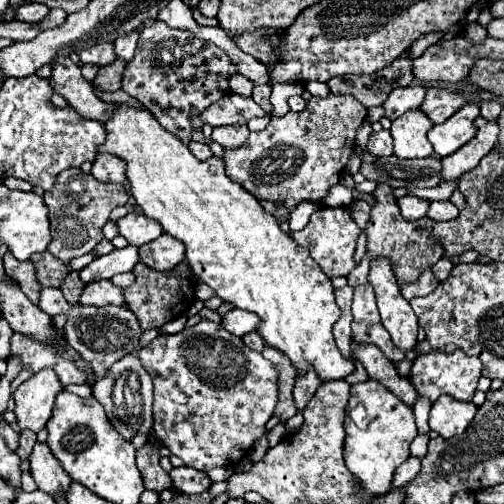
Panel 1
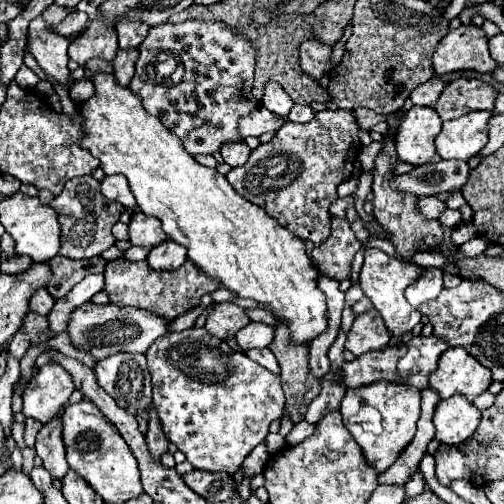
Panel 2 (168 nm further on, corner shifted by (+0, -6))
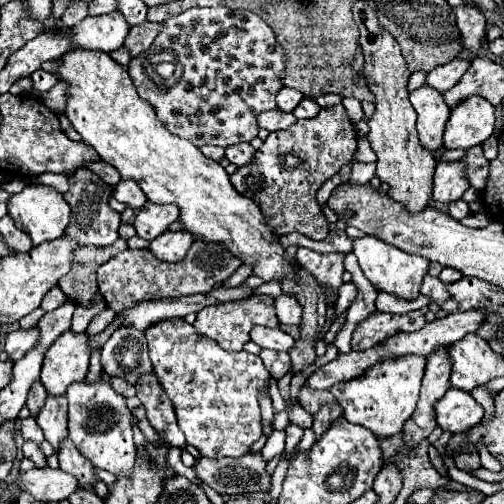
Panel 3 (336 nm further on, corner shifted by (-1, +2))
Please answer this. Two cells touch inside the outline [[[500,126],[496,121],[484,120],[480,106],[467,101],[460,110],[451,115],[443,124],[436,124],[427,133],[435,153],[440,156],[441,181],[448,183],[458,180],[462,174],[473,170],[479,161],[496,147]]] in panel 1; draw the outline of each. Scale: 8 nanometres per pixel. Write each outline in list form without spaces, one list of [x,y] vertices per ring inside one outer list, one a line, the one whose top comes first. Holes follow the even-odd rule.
[[[467,101],[460,110],[443,124],[436,124],[427,133],[429,142],[440,158],[445,158],[462,148],[476,134],[475,118],[480,116],[480,106]]]
[[[480,115],[475,118],[476,134],[462,148],[445,158],[440,158],[441,181],[448,183],[458,180],[462,174],[473,170],[479,161],[496,147],[500,126],[496,121],[484,120]]]

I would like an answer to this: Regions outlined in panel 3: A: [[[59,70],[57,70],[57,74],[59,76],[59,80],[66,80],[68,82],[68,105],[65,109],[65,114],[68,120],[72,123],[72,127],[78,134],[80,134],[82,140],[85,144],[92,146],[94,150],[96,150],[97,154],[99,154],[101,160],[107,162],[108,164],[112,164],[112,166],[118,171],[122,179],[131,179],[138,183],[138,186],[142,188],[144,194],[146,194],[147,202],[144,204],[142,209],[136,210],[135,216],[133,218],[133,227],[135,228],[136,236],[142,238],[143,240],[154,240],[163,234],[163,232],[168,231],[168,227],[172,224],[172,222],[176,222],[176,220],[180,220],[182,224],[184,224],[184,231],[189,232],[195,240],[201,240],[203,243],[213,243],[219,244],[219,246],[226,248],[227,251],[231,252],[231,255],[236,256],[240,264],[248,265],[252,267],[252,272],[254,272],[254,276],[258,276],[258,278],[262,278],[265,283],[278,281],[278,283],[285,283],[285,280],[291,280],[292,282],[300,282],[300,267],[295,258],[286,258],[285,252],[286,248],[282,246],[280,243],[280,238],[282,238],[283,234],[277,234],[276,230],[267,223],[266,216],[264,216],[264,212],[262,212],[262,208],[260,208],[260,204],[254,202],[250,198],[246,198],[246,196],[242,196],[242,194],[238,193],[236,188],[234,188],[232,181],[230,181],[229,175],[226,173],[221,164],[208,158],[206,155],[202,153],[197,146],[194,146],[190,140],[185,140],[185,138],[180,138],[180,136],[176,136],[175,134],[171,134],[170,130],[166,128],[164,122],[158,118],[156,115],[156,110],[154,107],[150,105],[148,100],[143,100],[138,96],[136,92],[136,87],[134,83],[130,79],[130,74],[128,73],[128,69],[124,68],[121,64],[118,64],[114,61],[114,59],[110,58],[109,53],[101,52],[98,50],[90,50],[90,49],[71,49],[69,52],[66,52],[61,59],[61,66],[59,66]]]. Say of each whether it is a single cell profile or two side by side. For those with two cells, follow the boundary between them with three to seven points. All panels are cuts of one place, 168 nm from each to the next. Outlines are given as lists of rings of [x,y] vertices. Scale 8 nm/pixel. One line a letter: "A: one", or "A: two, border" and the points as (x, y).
A: two, border (147, 201), (161, 204), (173, 203), (178, 210), (178, 219)

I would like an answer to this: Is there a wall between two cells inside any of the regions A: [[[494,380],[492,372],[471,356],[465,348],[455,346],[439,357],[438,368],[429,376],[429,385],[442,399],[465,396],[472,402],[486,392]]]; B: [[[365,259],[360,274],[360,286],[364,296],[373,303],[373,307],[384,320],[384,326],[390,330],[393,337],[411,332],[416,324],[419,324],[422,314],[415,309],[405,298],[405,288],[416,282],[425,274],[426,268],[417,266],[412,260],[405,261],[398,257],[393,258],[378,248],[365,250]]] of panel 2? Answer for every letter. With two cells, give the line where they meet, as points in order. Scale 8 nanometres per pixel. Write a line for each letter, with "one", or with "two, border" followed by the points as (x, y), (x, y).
A: one
B: one

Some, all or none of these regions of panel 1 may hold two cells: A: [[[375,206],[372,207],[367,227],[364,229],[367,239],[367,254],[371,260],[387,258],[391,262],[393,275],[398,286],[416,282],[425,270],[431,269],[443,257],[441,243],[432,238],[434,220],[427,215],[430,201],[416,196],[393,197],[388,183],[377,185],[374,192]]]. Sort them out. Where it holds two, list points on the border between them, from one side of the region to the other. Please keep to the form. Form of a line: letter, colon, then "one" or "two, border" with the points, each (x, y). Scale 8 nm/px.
A: two, border (397, 199), (396, 205), (400, 214), (406, 220), (412, 221), (425, 215)

